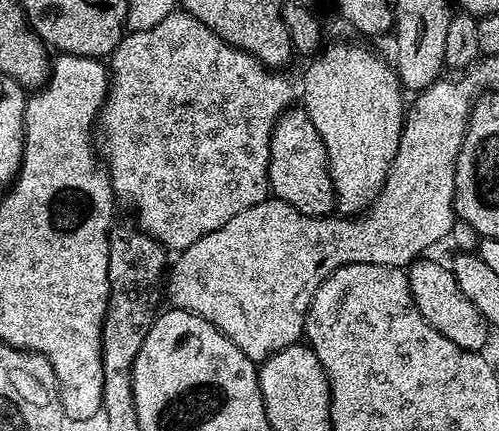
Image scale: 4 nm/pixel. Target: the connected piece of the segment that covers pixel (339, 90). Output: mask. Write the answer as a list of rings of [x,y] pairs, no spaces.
[[[338,42],[324,50],[302,78],[300,102],[302,98],[306,115],[324,140],[337,213],[357,216],[378,199],[396,156],[404,125],[404,87],[397,69],[366,46]]]

